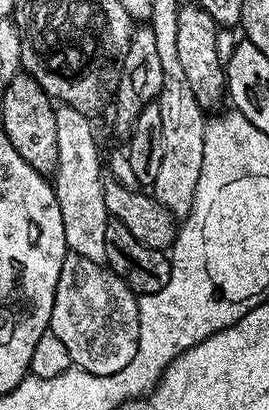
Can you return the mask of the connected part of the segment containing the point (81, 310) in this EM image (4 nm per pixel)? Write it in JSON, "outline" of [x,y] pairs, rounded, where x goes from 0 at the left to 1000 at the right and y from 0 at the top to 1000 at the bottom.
{"outline":[[[253,620],[230,646],[204,705],[182,810],[253,851],[286,902],[409,917],[468,895],[509,861],[517,780],[513,724],[405,654],[301,622]]]}

